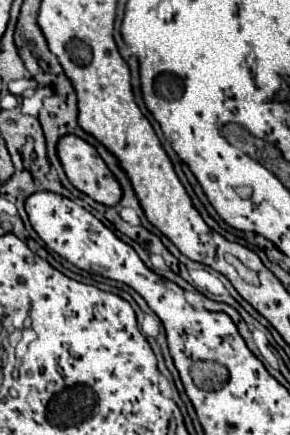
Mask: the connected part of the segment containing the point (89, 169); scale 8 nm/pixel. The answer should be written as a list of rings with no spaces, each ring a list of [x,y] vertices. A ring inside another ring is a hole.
[[[69,134],[69,138],[57,142],[57,156],[69,182],[79,192],[105,206],[115,206],[119,202],[121,186],[91,144]]]

